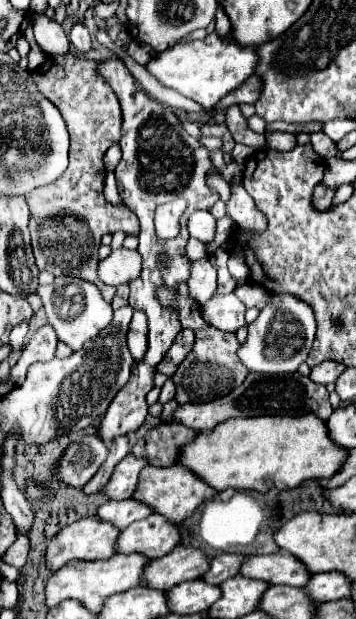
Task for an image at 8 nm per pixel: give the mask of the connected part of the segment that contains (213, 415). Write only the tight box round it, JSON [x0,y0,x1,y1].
[172,372,332,432]

